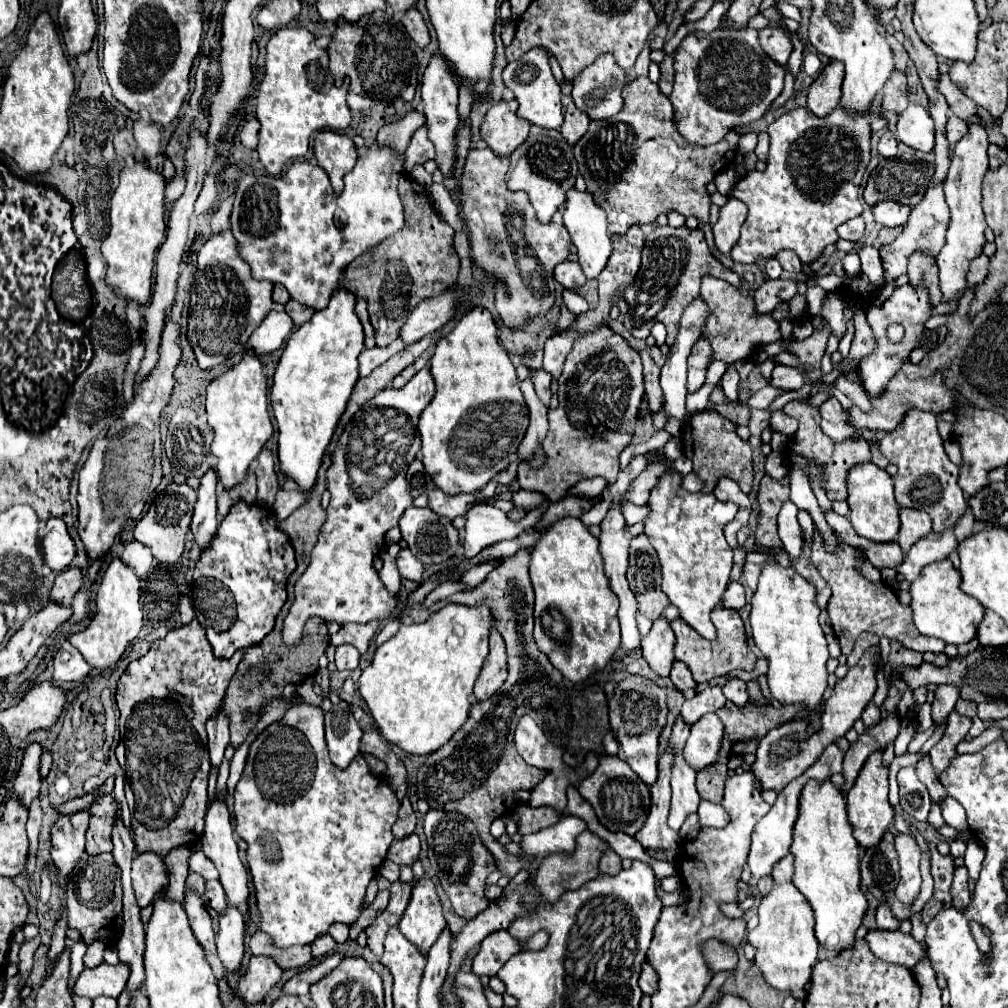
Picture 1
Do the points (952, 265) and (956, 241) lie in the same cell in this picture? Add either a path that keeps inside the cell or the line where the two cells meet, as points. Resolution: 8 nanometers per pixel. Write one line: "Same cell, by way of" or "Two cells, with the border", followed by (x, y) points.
Same cell, by way of (953, 253)

